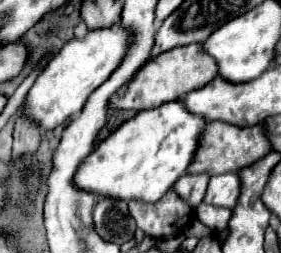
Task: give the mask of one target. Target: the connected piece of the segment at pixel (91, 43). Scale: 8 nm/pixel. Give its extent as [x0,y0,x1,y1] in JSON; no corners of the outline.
[25,23,133,129]

